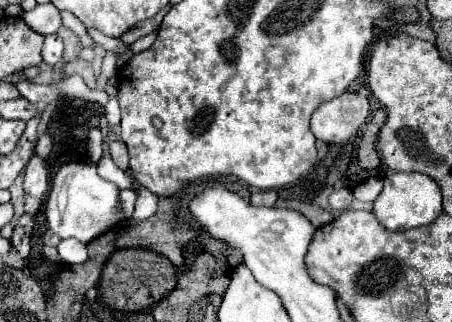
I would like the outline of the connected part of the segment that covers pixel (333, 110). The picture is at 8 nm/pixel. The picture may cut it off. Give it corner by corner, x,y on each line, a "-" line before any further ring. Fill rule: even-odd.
344,92
314,110
310,128
318,140
328,144
344,144
358,132
360,126
364,126
368,112
370,104
366,94

